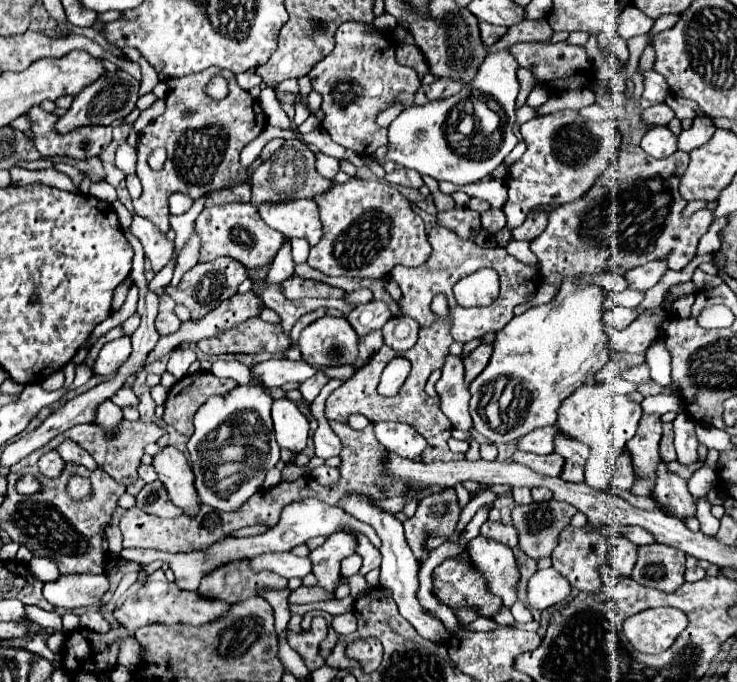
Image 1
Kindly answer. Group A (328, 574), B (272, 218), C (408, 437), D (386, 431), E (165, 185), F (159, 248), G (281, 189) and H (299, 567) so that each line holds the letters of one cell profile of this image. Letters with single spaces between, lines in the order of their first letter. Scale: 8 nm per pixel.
A
B
C D
E
F
G
H

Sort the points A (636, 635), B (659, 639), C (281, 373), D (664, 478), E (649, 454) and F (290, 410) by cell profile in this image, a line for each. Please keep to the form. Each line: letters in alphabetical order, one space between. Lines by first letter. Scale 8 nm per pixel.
A B
C
D
E
F

